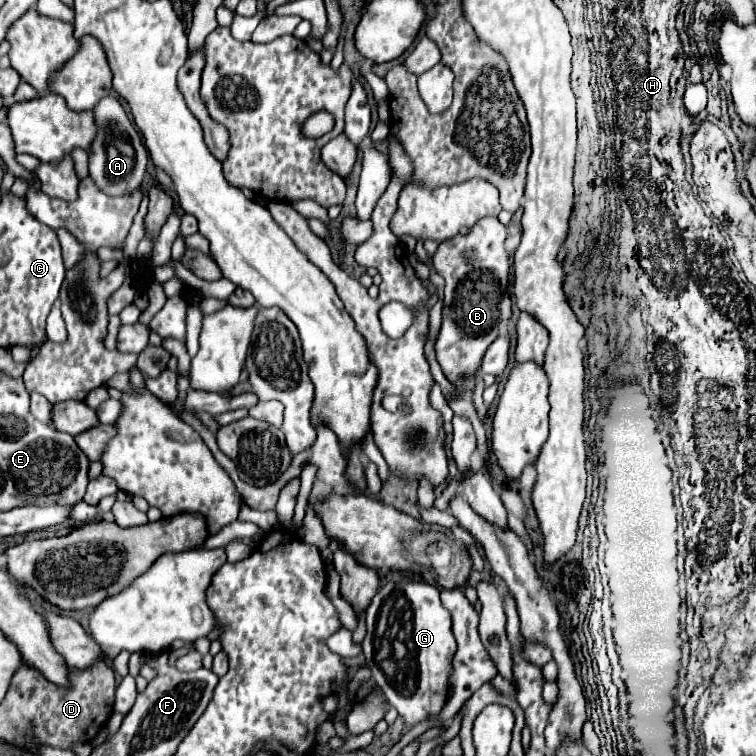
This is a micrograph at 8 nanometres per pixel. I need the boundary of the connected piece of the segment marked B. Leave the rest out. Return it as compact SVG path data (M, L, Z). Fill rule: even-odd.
M482 218L468 236L454 236L448 242L442 242L432 258L436 272L446 280L444 286L444 310L442 310L442 328L440 336L436 340L436 358L444 370L444 374L458 386L460 394L464 396L466 392L462 390L462 374L468 374L470 378L478 370L482 356L486 348L498 338L500 334L500 322L508 322L506 316L510 316L510 290L508 290L508 278L510 278L510 256L504 250L504 240L506 240L506 226L500 224L498 218Z

